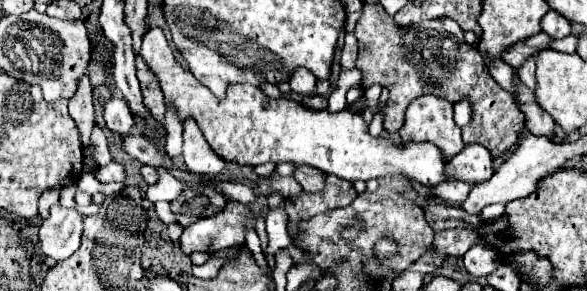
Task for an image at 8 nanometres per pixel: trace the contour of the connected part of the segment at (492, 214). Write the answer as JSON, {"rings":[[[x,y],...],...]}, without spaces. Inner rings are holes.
{"rings":[[[497,203],[486,206],[480,213],[480,217],[485,222],[492,222],[497,220],[504,214],[505,212],[505,204]]]}

